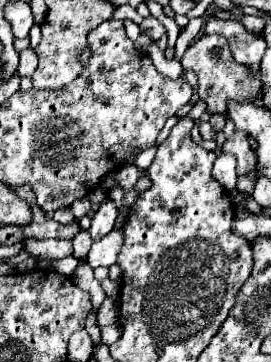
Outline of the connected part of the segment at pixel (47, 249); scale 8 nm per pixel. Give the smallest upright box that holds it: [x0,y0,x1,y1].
[23,240,73,260]

